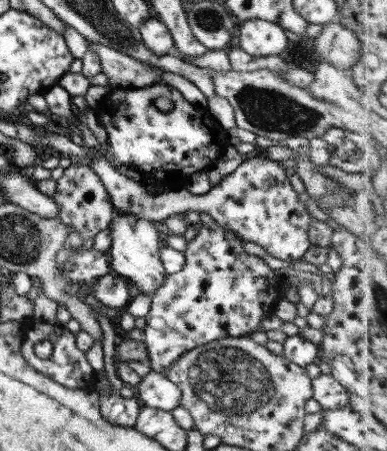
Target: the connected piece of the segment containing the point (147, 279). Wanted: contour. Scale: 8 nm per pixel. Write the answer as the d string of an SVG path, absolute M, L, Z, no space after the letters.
M114 211L108 228L111 230L111 252L109 252L111 262L109 262L109 266L112 273L129 280L131 286L135 288L135 294L155 295L155 290L159 289L159 285L167 277L159 258L161 238L159 238L160 231L157 230L155 221L131 213Z

